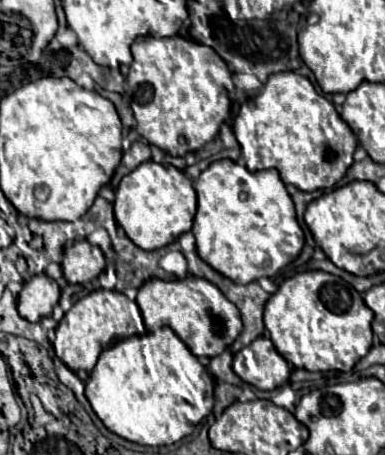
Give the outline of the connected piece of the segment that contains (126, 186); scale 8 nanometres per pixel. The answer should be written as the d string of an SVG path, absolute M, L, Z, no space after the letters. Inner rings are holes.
M146 161L122 177L116 187L114 215L126 235L144 251L156 251L190 231L196 213L196 191L192 181L174 165Z

